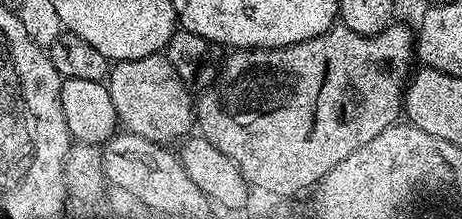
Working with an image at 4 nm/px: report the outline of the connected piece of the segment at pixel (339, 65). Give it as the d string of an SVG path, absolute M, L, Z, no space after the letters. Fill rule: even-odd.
M338 23L333 29L324 31L324 35L316 35L316 39L304 39L304 43L292 43L288 47L276 47L275 49L233 50L229 54L230 58L223 63L218 78L202 94L197 94L196 125L201 136L206 137L208 143L212 143L212 147L216 147L216 151L228 155L228 159L232 159L232 163L236 163L247 186L264 187L265 190L272 191L285 199L293 199L292 197L304 192L305 189L313 190L318 182L324 179L324 175L328 175L328 171L332 171L332 167L336 167L336 163L340 163L340 159L348 159L348 155L352 155L352 151L356 151L356 147L364 147L364 143L376 139L376 135L380 135L380 131L384 131L389 125L393 125L399 120L404 109L404 90L407 78L411 76L412 66L416 61L416 33L411 26L409 29L406 25L398 24L391 23L384 31L365 37L352 31L346 25Z

